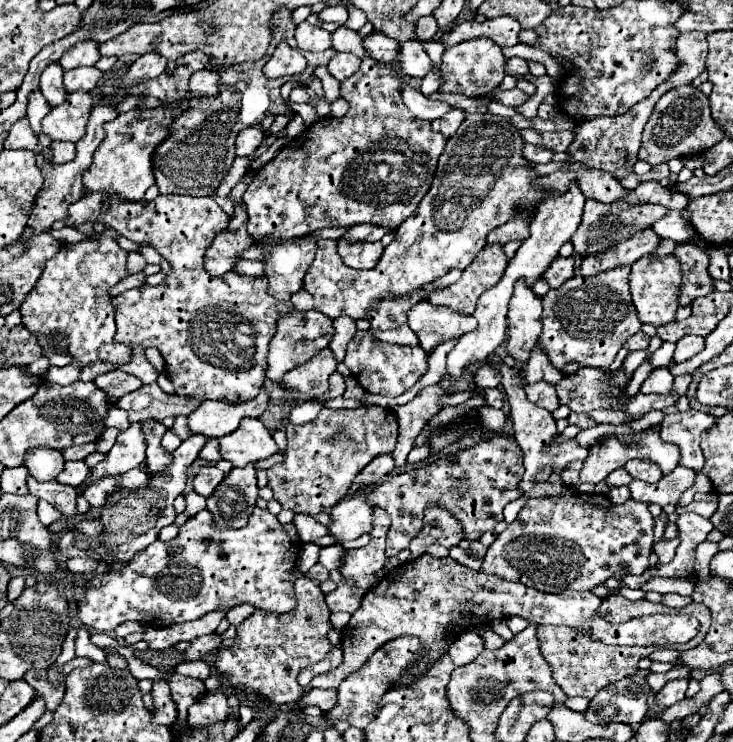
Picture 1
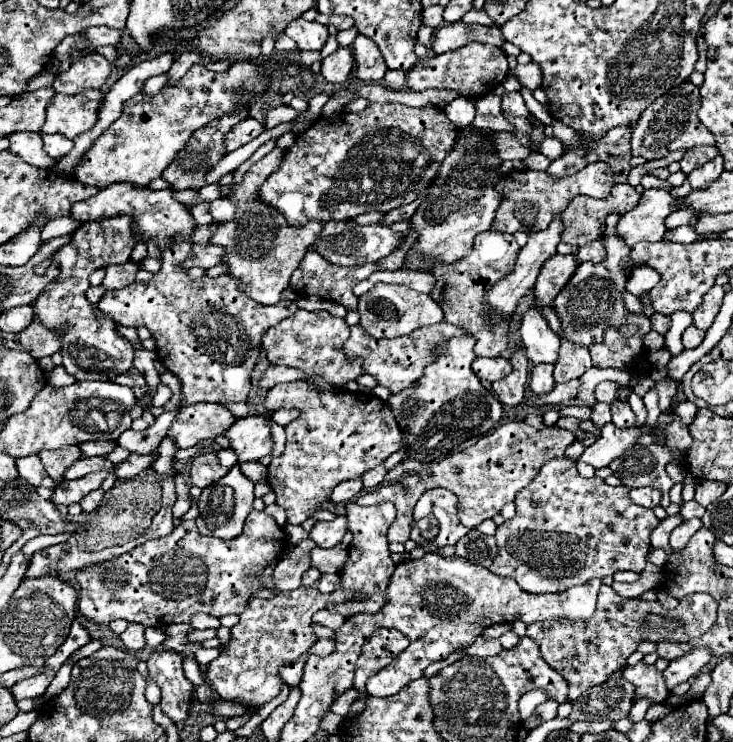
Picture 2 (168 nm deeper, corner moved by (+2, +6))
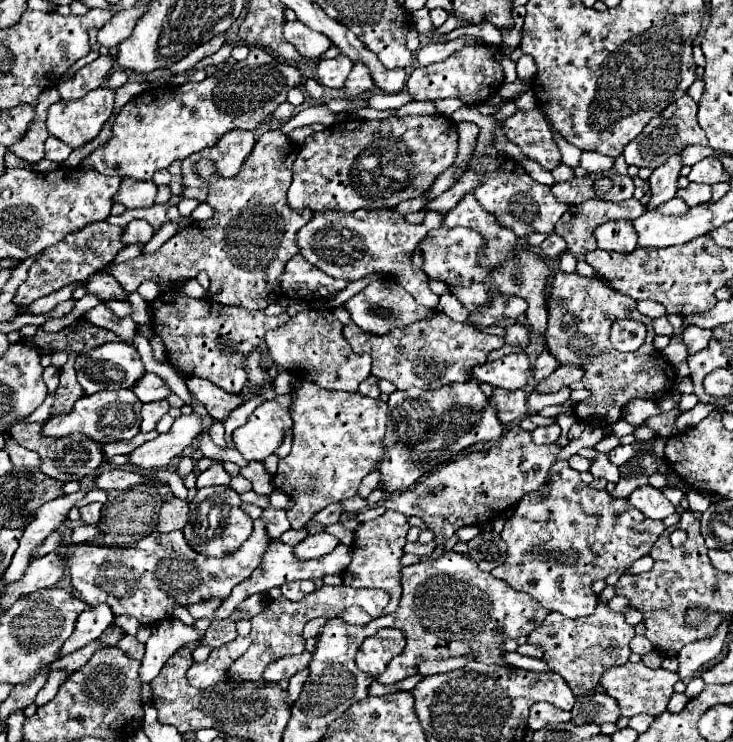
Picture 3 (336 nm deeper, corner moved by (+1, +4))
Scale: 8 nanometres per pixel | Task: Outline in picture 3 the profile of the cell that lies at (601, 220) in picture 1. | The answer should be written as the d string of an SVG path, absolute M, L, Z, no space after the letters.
M589 199L587 203L569 207L559 223L555 233L567 241L567 251L573 255L585 255L597 247L595 227L611 219L637 219L645 213L645 207L637 199L627 199L623 203L607 203L601 199Z

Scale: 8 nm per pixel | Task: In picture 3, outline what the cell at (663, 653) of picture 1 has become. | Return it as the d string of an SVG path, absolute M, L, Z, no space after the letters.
M637 635L637 637L631 641L631 651L633 651L633 653L639 653L639 655L645 655L645 653L653 651L653 645L651 645L651 641L649 641L645 635Z

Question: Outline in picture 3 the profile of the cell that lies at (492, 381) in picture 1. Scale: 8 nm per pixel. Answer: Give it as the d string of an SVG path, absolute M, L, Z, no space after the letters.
M505 355L497 361L487 361L479 367L475 367L473 375L481 381L481 383L489 383L493 387L501 387L501 389L521 389L527 385L529 377L531 377L531 363L527 359L527 355Z

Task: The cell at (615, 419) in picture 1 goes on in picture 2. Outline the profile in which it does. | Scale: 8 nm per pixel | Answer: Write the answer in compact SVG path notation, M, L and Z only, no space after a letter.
M586 405L562 407L562 409L560 409L560 415L562 415L562 417L574 417L574 419L578 419L578 421L588 421L588 419L590 419L590 413L592 413L592 409L586 407Z

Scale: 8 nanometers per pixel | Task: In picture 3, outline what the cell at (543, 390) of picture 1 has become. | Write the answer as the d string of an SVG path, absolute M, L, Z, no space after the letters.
M543 351L537 361L535 361L535 371L533 371L533 379L535 383L541 383L547 375L551 375L555 369L557 369L557 361L553 359L553 355L549 351Z

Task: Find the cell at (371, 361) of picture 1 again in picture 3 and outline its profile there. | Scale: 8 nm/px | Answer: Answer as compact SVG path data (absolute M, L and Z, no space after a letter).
M437 313L421 323L395 329L387 335L371 335L359 331L355 323L345 325L345 339L355 353L369 353L373 359L373 375L391 381L397 389L435 389L455 381L467 381L475 365L485 363L489 351L501 349L503 339L483 333L467 323L457 323L445 313Z

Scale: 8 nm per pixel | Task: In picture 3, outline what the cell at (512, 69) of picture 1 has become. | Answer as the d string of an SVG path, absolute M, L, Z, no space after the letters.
M523 55L519 61L517 61L517 77L519 79L533 79L535 75L535 61L529 57L529 55Z

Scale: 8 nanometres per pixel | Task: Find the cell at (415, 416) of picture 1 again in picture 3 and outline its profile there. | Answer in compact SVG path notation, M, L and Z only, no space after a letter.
M353 495L351 499L345 499L341 503L343 503L343 509L349 511L349 513L359 513L359 511L363 511L367 507L367 499L361 497L361 495Z

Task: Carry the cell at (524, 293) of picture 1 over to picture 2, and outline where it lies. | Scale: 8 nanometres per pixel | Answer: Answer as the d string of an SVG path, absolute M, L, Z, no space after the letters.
M520 349L512 355L512 373L504 379L492 383L492 391L496 393L498 401L506 407L518 407L524 399L526 389L526 375L528 375L528 359L526 353Z

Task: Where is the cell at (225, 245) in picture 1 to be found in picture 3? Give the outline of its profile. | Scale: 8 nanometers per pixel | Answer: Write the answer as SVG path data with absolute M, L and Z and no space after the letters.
M189 279L189 281L183 285L183 293L189 295L189 297L207 297L207 291L205 291L195 279Z

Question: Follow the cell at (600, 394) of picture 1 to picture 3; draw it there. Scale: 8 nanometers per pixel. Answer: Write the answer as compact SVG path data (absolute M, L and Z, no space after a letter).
M563 387L561 391L557 391L557 393L539 393L539 391L531 391L531 395L529 395L529 411L531 413L537 413L537 411L541 411L543 407L547 407L547 405L557 405L557 403L563 403L563 401L567 401L569 399L569 395L571 395L571 389L569 387Z

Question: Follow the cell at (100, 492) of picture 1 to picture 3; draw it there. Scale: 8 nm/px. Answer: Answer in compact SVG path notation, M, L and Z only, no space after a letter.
M89 503L89 505L83 505L81 509L79 509L79 513L81 513L81 521L85 523L85 525L97 525L97 521L99 521L99 517L101 517L101 503Z

